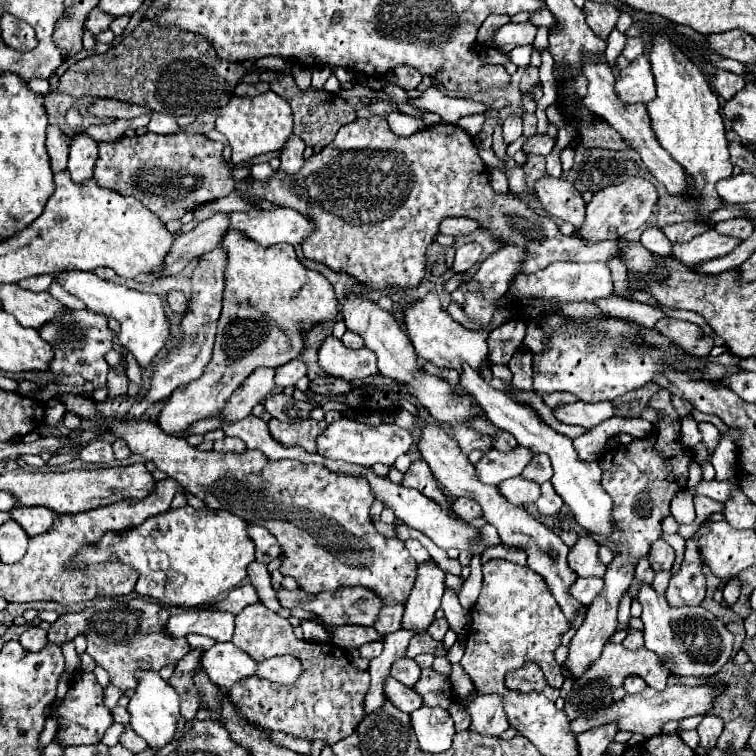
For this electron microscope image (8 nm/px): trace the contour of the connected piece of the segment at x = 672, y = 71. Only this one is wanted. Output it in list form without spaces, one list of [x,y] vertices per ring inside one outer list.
[[[653,34],[653,48],[649,50],[649,62],[657,84],[657,96],[647,104],[653,132],[659,144],[679,162],[695,184],[695,198],[703,202],[701,218],[721,206],[721,198],[715,192],[715,184],[729,178],[733,164],[729,162],[729,142],[725,136],[725,124],[719,114],[719,100],[711,90],[707,74],[695,66],[679,46],[671,42],[667,34]]]

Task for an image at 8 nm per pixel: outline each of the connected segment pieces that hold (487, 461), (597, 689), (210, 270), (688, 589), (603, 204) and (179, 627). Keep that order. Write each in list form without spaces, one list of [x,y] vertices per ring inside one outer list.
[[[515,446],[511,452],[485,452],[485,456],[477,462],[479,480],[485,484],[501,484],[507,478],[519,476],[533,456],[535,452],[527,452],[527,448],[519,446]]]
[[[607,642],[601,658],[597,662],[593,662],[591,668],[587,668],[587,672],[581,678],[575,678],[575,684],[569,692],[569,696],[565,698],[565,714],[571,720],[577,720],[579,716],[593,716],[595,712],[609,708],[609,694],[613,692],[613,688],[619,688],[623,684],[627,674],[641,676],[651,688],[657,688],[657,690],[663,690],[667,686],[667,678],[671,676],[671,672],[667,672],[667,668],[663,668],[663,664],[659,664],[659,656],[655,656],[655,652],[651,652],[647,648],[627,650],[627,648],[623,648],[623,644]]]
[[[217,246],[215,250],[203,254],[199,258],[199,264],[193,272],[193,278],[191,278],[191,306],[189,306],[189,312],[185,314],[183,322],[181,322],[181,330],[183,330],[183,344],[173,348],[169,358],[161,364],[157,364],[153,376],[151,376],[151,388],[145,396],[143,402],[137,402],[127,418],[139,418],[147,404],[151,402],[157,402],[157,400],[165,400],[171,396],[171,392],[179,386],[185,386],[189,384],[191,380],[199,378],[199,374],[203,372],[205,364],[209,362],[211,358],[211,350],[213,350],[213,342],[215,342],[215,332],[217,332],[217,320],[219,320],[219,314],[221,314],[221,300],[223,300],[223,288],[225,288],[225,282],[223,282],[223,268],[227,264],[227,256],[225,256],[225,250],[221,246]]]
[[[705,518],[697,532],[685,540],[685,558],[679,570],[671,576],[669,588],[665,590],[665,598],[671,606],[699,606],[705,598],[705,574],[703,574],[703,560],[699,556],[699,536],[707,534],[711,520]]]
[[[633,176],[621,184],[607,186],[603,190],[599,190],[593,196],[593,200],[587,204],[587,218],[579,230],[579,236],[589,242],[621,238],[625,232],[645,226],[645,222],[649,220],[649,216],[653,212],[653,206],[657,204],[657,198],[659,198],[657,188],[643,176]]]
[[[207,608],[189,610],[179,616],[171,616],[167,622],[167,632],[171,632],[171,636],[187,636],[189,632],[193,632],[193,634],[209,636],[215,642],[229,642],[233,636],[233,630],[235,630],[235,614],[225,610],[207,610]]]

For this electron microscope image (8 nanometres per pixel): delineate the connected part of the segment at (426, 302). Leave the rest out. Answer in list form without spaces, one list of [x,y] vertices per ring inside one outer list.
[[[427,294],[421,302],[409,306],[405,310],[405,326],[407,334],[413,342],[413,348],[419,358],[433,362],[439,368],[453,368],[459,374],[463,372],[463,362],[467,362],[471,368],[481,372],[481,364],[489,356],[487,346],[487,332],[485,330],[469,330],[457,320],[453,320],[441,306],[437,294]]]

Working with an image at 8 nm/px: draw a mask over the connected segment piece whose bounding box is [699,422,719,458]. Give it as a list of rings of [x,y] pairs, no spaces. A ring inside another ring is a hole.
[[[699,422],[699,432],[703,434],[703,442],[709,448],[709,458],[711,458],[711,452],[719,442],[719,430],[711,422]]]

